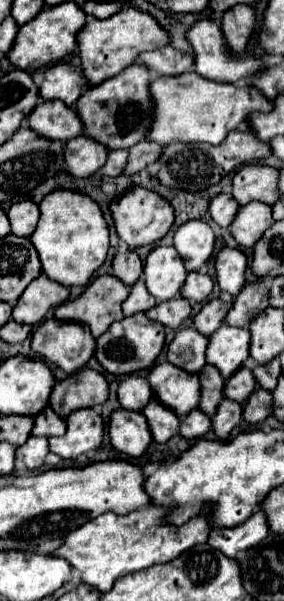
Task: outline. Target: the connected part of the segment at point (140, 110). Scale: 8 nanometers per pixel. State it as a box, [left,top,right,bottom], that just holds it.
[77,61,155,149]

